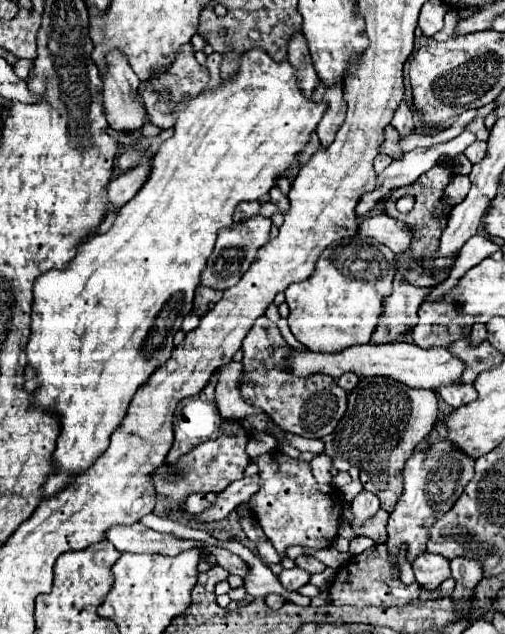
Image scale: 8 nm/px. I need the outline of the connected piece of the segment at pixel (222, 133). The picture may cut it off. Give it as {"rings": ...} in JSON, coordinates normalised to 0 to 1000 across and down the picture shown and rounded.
{"rings":[[[493,79],[485,85],[477,85],[477,95],[473,95],[473,117],[461,123],[461,126],[438,126],[434,139],[430,142],[418,142],[418,145],[398,145],[390,155],[374,155],[374,158],[362,158],[354,167],[350,167],[350,192],[347,192],[347,211],[327,221],[315,233],[315,240],[299,249],[299,259],[303,259],[303,268],[299,268],[299,278],[295,284],[287,287],[287,293],[271,303],[271,309],[263,315],[255,315],[224,360],[208,369],[184,369],[176,372],[152,394],[152,404],[133,416],[133,423],[125,426],[97,426],[89,429],[85,435],[77,435],[69,442],[69,454],[65,454],[65,464],[69,464],[69,476],[65,476],[65,495],[61,495],[61,533],[53,539],[53,565],[57,565],[57,574],[69,580],[73,587],[73,599],[81,603],[81,612],[65,618],[69,625],[69,637],[81,640],[85,647],[97,647],[97,650],[117,650],[121,656],[121,685],[113,691],[113,710],[105,716],[105,726],[113,732],[113,741],[105,751],[97,751],[97,757],[89,760],[89,782],[85,785],[101,785],[105,779],[113,779],[141,754],[145,748],[152,748],[156,741],[172,741],[188,726],[192,719],[212,710],[216,703],[216,688],[224,685],[224,678],[240,669],[244,656],[248,656],[248,647],[267,621],[267,615],[291,603],[291,596],[307,587],[307,580],[315,580],[319,574],[327,574],[343,555],[343,530],[347,524],[358,517],[358,508],[366,502],[366,495],[378,492],[382,486],[382,467],[386,467],[386,454],[394,451],[394,438],[398,438],[398,429],[406,426],[406,416],[410,416],[410,404],[422,397],[422,388],[426,388],[426,379],[430,379],[430,366],[434,360],[442,356],[457,356],[461,353],[461,331],[473,319],[481,315],[513,315],[521,306],[533,306],[533,300],[545,293],[545,284],[584,256],[588,243],[608,230],[608,224],[616,221],[616,208],[624,208],[632,189],[640,186],[648,167],[644,161],[632,161],[624,164],[620,158],[604,155],[588,136],[588,123],[584,123],[584,107],[572,101],[572,98],[541,98],[533,91],[533,85],[525,85],[525,79]]]}

